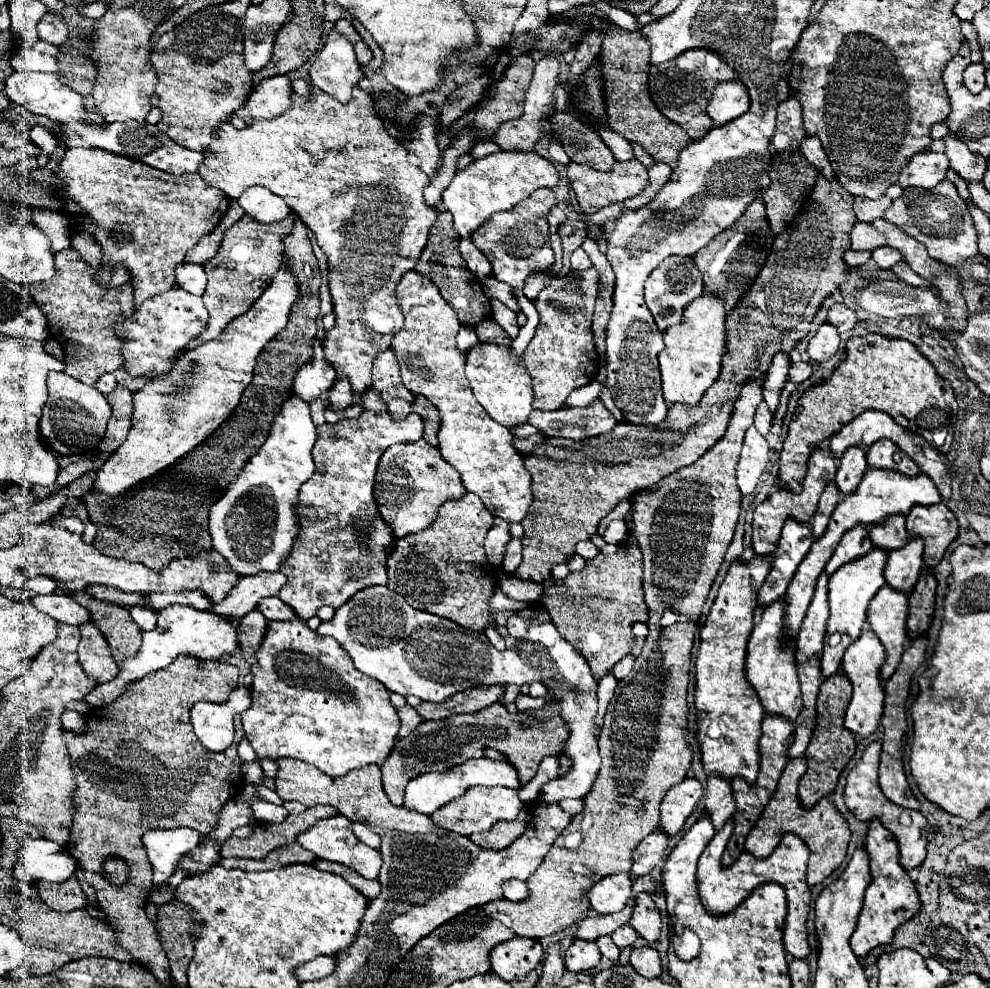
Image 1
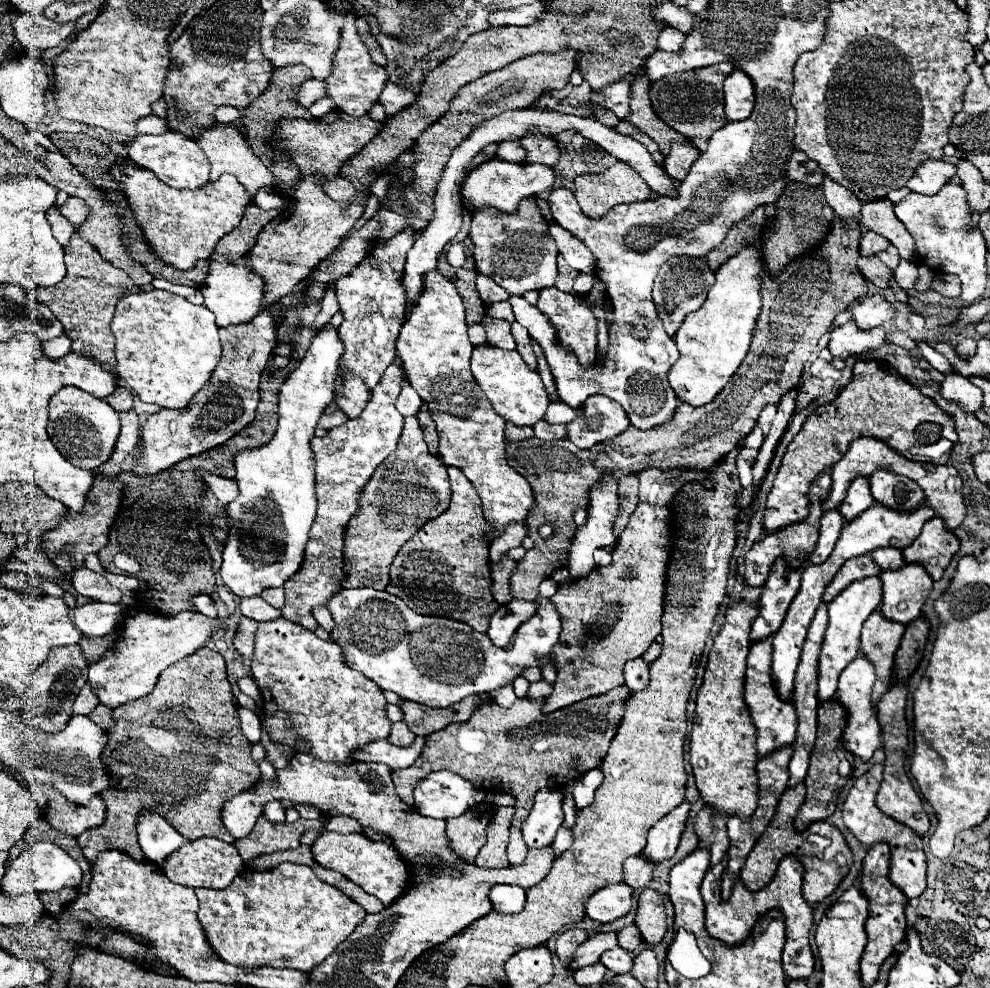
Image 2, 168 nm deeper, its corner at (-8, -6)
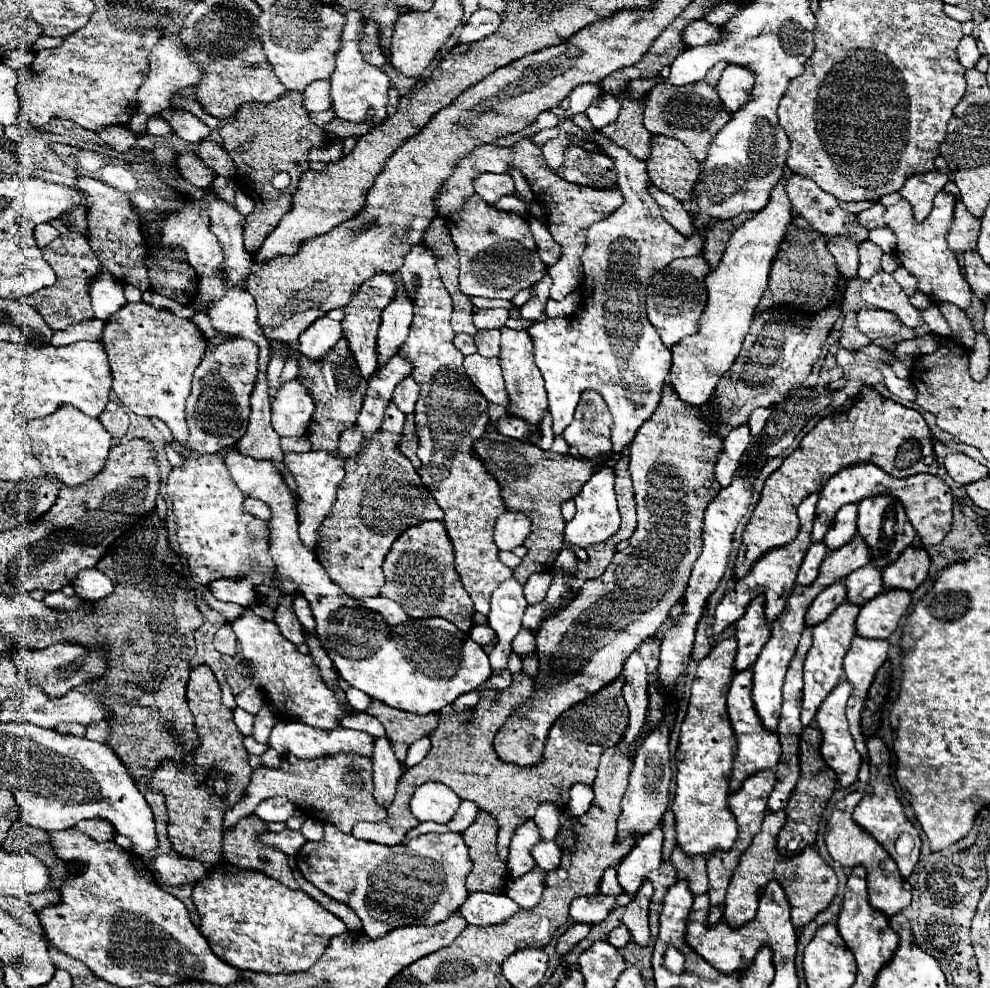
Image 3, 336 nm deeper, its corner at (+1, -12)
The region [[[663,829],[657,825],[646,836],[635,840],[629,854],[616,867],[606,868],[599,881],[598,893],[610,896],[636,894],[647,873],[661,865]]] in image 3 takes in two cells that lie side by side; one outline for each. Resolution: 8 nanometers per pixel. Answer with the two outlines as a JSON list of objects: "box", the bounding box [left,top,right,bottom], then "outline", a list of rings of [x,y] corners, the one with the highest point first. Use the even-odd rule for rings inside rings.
[{"box":[616,825,663,894],"outline":[[[657,825],[646,836],[635,840],[633,848],[623,861],[616,865],[617,881],[625,894],[636,894],[647,873],[661,865],[663,829]]]},{"box":[598,867,623,896],"outline":[[[616,867],[605,869],[603,877],[599,881],[598,893],[610,896],[619,896],[623,893],[623,889],[617,881]]]}]

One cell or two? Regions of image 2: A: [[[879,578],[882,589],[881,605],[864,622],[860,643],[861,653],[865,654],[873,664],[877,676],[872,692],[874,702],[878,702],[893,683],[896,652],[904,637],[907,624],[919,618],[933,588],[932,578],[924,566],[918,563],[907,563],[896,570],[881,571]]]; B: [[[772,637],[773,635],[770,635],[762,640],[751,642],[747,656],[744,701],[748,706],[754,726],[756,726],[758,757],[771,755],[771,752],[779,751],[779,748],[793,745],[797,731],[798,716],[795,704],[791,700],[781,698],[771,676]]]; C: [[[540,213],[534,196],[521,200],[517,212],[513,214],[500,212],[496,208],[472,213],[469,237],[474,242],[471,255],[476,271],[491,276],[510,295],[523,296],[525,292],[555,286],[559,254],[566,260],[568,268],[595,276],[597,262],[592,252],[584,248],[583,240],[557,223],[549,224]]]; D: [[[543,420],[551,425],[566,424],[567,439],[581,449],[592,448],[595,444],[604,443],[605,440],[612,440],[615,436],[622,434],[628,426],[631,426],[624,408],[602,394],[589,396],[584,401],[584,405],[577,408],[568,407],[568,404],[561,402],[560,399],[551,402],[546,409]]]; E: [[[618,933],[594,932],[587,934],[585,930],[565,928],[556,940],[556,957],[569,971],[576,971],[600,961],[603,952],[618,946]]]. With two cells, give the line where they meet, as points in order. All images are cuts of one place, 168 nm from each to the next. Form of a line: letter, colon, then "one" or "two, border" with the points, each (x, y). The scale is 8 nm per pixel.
A: two, border (880, 606), (880, 612), (886, 618), (906, 625)
B: one
C: two, border (549, 224), (548, 233), (555, 242), (559, 253)
D: two, border (583, 405), (583, 410), (569, 422), (565, 423)
E: two, border (588, 934), (576, 948), (568, 965), (569, 968)

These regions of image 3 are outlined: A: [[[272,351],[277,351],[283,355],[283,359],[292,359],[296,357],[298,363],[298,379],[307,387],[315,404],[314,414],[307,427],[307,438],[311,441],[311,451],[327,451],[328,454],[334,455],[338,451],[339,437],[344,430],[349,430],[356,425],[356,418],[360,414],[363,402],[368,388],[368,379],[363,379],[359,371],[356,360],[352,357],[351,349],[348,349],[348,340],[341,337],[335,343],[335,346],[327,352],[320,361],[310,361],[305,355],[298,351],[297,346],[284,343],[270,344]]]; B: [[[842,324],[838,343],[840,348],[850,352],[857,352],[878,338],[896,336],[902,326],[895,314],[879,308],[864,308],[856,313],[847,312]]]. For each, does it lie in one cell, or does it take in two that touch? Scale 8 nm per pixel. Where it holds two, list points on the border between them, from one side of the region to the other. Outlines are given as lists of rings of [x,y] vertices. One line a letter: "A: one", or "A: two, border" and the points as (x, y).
A: one
B: two, border (856, 313), (858, 329), (871, 340)

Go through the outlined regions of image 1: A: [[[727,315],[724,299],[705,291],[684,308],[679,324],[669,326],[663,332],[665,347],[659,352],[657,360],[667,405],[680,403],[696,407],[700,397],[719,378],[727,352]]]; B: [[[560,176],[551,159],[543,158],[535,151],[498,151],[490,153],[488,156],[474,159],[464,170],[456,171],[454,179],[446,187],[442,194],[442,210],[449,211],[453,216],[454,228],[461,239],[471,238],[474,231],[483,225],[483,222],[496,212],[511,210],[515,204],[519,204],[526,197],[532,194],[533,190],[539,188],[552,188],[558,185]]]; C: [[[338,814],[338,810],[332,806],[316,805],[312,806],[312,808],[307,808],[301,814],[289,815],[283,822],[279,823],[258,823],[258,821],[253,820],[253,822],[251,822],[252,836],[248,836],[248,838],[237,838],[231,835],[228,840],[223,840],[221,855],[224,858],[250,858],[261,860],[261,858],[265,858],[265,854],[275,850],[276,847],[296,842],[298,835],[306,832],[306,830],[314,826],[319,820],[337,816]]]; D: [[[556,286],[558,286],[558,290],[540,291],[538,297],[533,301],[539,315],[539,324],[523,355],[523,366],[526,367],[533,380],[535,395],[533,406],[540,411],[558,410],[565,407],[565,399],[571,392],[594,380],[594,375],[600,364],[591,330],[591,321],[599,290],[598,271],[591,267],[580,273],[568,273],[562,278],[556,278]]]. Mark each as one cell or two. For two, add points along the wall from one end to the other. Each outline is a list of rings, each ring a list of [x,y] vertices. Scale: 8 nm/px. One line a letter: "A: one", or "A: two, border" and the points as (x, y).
A: one
B: one
C: one
D: one

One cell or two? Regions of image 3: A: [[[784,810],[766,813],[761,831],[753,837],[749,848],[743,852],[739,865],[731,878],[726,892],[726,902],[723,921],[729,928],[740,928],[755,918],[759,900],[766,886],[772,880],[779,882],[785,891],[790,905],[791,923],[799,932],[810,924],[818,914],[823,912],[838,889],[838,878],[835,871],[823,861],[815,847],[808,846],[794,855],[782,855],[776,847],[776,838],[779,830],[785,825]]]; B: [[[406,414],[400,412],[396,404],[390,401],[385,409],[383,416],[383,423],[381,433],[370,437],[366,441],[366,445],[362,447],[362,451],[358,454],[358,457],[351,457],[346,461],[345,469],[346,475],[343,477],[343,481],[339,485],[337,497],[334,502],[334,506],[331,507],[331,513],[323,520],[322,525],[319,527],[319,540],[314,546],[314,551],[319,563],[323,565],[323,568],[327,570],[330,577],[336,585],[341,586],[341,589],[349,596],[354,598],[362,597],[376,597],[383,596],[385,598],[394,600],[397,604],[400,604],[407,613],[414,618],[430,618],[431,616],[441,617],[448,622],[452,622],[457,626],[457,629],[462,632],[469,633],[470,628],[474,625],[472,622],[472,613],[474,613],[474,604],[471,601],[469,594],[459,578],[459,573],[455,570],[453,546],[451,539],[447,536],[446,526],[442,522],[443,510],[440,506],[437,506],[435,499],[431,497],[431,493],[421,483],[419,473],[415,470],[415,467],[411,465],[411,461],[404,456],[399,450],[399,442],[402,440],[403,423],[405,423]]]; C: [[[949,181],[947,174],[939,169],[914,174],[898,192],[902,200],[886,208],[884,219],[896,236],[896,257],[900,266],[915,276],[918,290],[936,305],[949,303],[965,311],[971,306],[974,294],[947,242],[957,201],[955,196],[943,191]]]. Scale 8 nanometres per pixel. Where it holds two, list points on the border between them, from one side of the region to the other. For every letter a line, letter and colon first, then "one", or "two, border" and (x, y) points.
A: one
B: two, border (441, 520), (419, 521), (390, 545), (381, 564), (384, 581), (380, 594)
C: two, border (942, 191), (934, 197), (932, 208), (922, 220), (912, 215), (910, 206), (902, 199)

